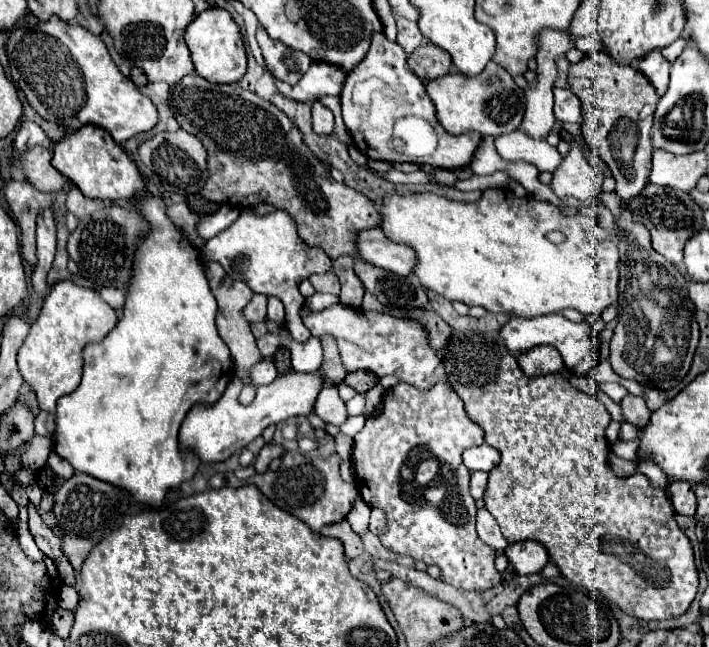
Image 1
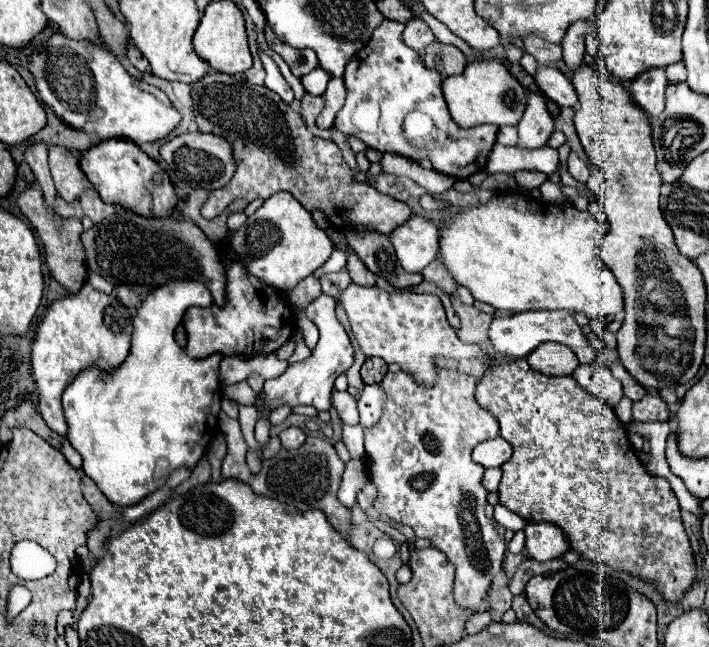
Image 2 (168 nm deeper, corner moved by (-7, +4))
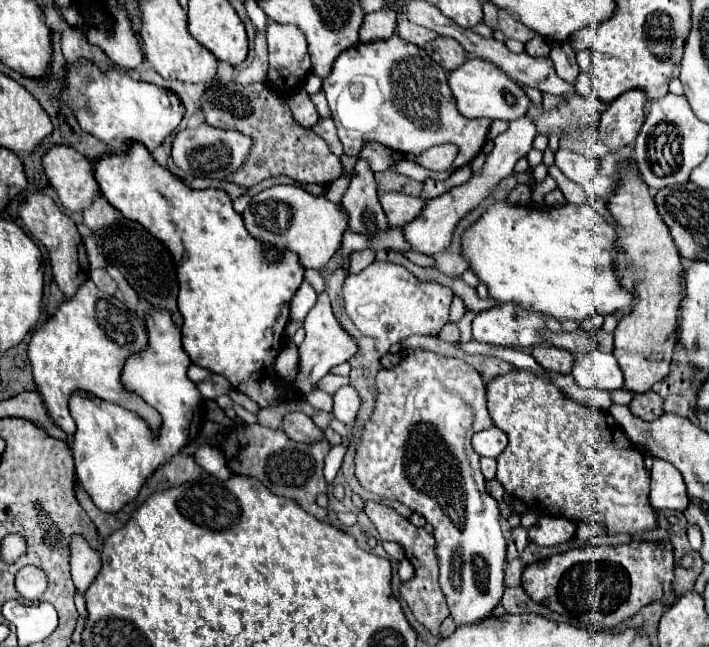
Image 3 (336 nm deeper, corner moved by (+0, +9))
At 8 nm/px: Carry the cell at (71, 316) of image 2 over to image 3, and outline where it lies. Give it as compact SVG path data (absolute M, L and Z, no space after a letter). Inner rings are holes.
M89 278L75 294L75 298L65 300L59 310L43 324L29 342L29 362L33 366L33 378L37 390L49 408L51 418L61 426L67 436L73 436L77 426L69 414L67 402L73 392L89 392L91 396L115 402L139 416L149 424L151 432L157 434L161 428L161 416L135 392L127 390L121 382L121 372L125 360L133 354L143 352L147 346L145 322L131 312L117 296L101 292Z

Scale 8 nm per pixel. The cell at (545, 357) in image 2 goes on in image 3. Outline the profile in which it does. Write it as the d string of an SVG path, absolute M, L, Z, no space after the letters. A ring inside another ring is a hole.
M535 346L533 348L533 358L549 372L557 372L557 374L571 374L573 362L575 362L575 354L563 350L563 348L555 348L555 346Z

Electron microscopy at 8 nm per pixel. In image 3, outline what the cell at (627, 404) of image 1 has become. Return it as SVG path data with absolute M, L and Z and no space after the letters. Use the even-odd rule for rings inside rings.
M649 390L649 392L643 392L643 394L635 394L631 404L629 404L629 410L639 416L641 420L655 420L657 416L663 414L663 398Z

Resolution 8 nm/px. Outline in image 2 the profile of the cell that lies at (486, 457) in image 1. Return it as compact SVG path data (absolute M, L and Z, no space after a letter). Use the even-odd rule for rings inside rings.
M496 437L496 439L490 439L490 441L482 441L472 451L472 459L476 463L480 463L482 467L486 467L486 469L488 467L500 467L510 455L512 455L512 447L502 437Z

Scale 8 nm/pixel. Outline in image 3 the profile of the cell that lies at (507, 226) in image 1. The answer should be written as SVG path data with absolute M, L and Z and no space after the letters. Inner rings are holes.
M497 202L463 234L463 254L479 280L487 284L489 296L497 302L513 302L525 310L541 312L557 320L583 322L591 314L615 314L633 304L633 292L621 286L615 264L617 228L607 224L589 204L565 206L513 206Z

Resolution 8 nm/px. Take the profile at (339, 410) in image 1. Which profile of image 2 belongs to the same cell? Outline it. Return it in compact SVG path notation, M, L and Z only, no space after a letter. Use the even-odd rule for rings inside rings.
M334 391L332 393L332 405L338 411L344 425L358 425L358 409L356 399L346 391Z

